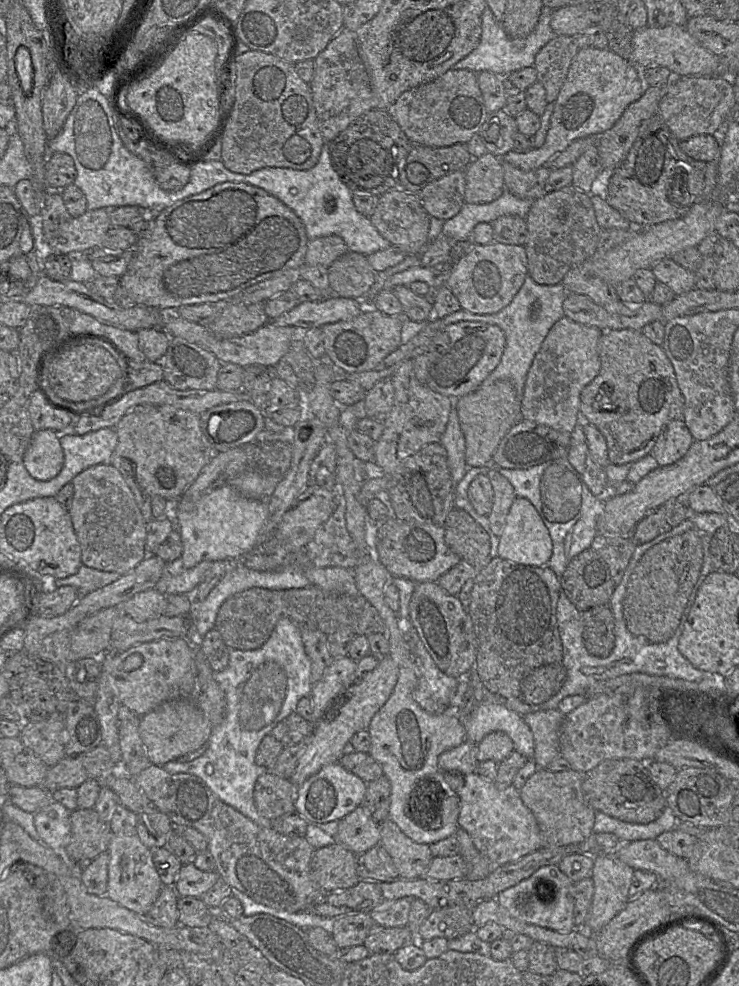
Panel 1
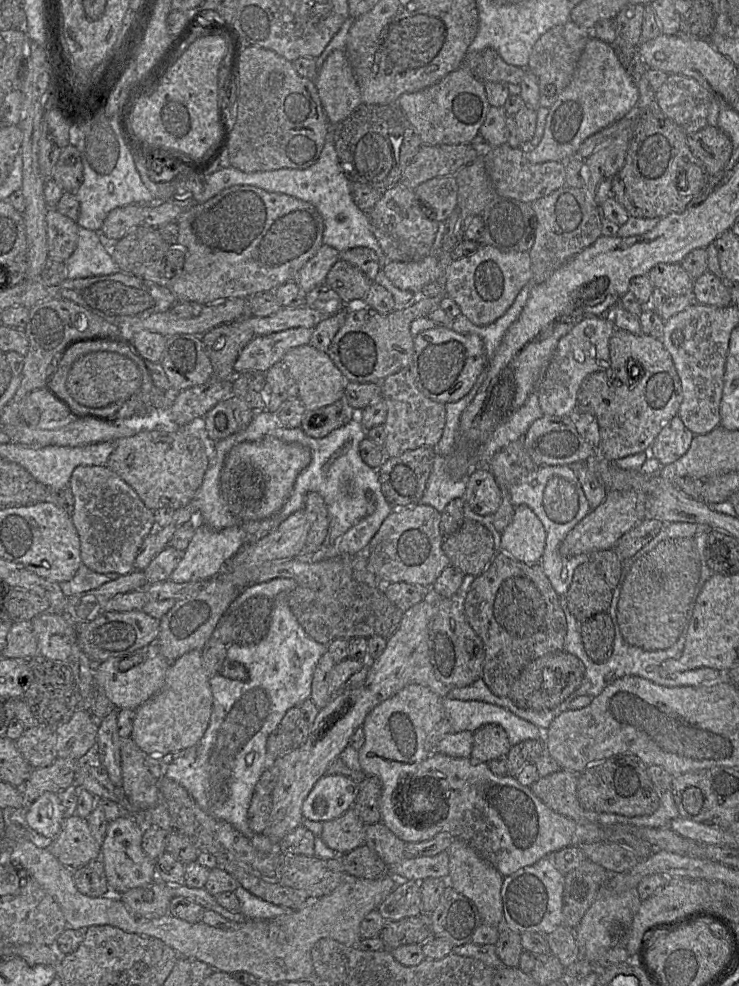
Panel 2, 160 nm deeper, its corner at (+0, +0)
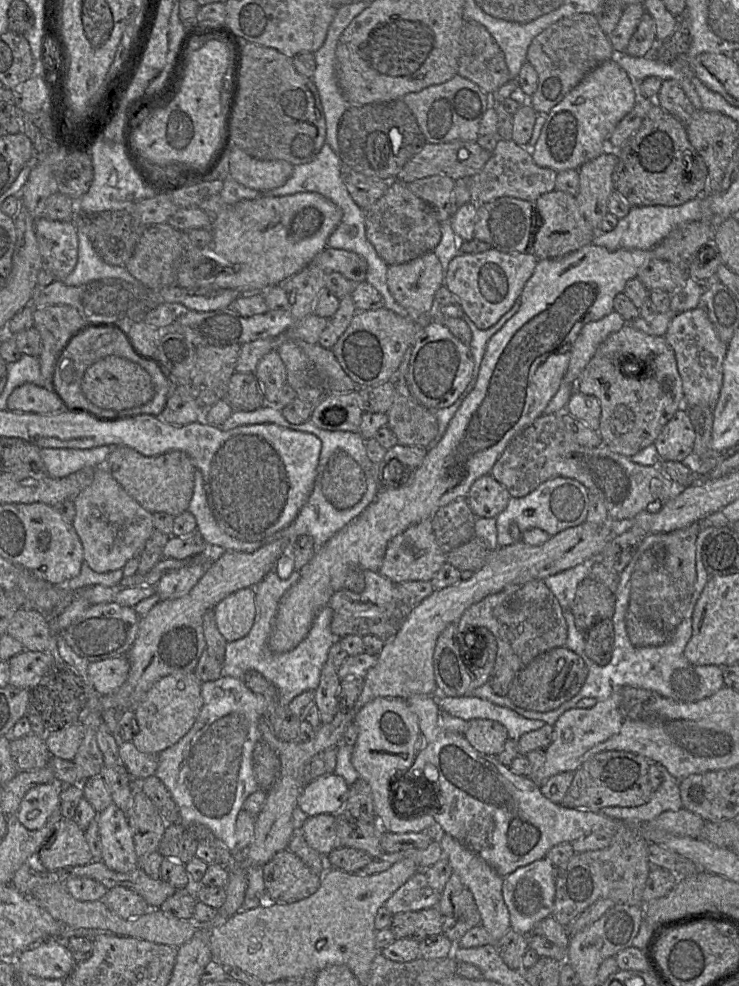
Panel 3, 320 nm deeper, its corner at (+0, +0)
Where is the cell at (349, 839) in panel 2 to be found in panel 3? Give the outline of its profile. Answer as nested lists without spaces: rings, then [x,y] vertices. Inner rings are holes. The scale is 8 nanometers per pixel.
[[[320,814],[308,817],[298,832],[302,833],[307,844],[319,854],[327,855],[341,847],[336,831],[336,815]]]

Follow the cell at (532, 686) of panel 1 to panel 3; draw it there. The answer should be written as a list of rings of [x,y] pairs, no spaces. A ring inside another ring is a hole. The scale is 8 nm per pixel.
[[[567,647],[546,651],[521,669],[510,683],[507,697],[516,706],[536,712],[549,712],[570,700],[581,689],[587,678],[583,659]]]

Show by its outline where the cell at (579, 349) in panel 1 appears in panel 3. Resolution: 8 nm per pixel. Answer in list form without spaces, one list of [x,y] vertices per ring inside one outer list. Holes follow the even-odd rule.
[[[612,311],[600,320],[590,322],[586,324],[578,334],[571,351],[571,356],[569,360],[568,367],[566,369],[564,375],[564,381],[572,383],[575,385],[576,390],[576,382],[579,378],[581,372],[590,361],[592,356],[594,355],[595,351],[599,347],[599,345],[612,333],[617,332],[620,330],[627,322],[623,319],[623,317],[615,312]]]

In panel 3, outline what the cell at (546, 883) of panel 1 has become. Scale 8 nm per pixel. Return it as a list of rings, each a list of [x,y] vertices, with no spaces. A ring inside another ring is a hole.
[[[543,858],[503,877],[502,895],[509,911],[510,927],[515,932],[529,935],[537,922],[551,916],[555,897],[553,871],[552,863]]]

